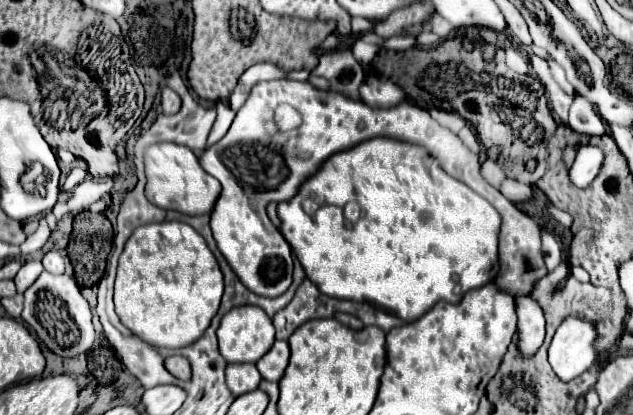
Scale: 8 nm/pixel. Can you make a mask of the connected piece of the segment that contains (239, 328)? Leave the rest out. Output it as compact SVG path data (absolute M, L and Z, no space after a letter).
M241 305L231 309L221 319L221 325L217 329L217 339L219 339L219 353L225 357L227 363L255 363L271 349L275 341L275 329L271 317L261 307Z

